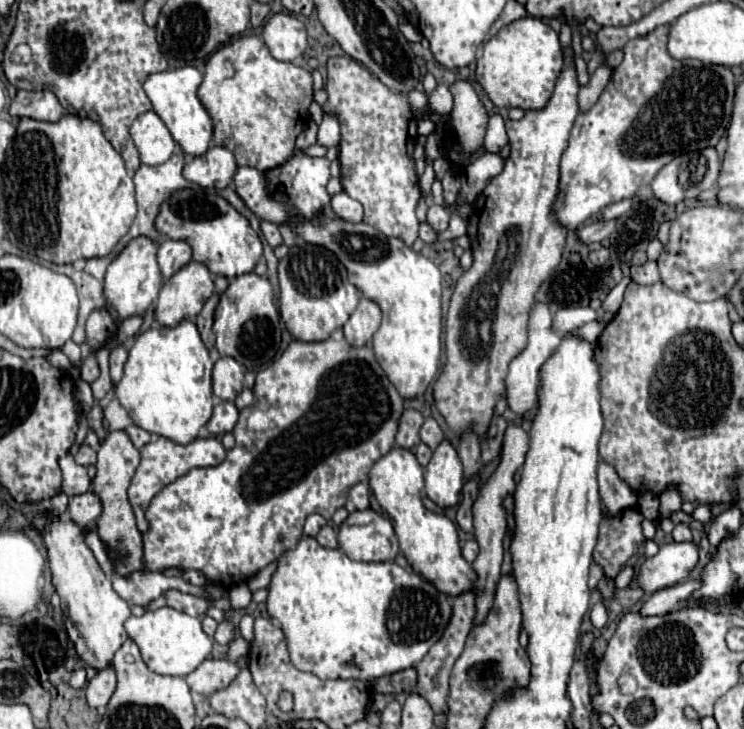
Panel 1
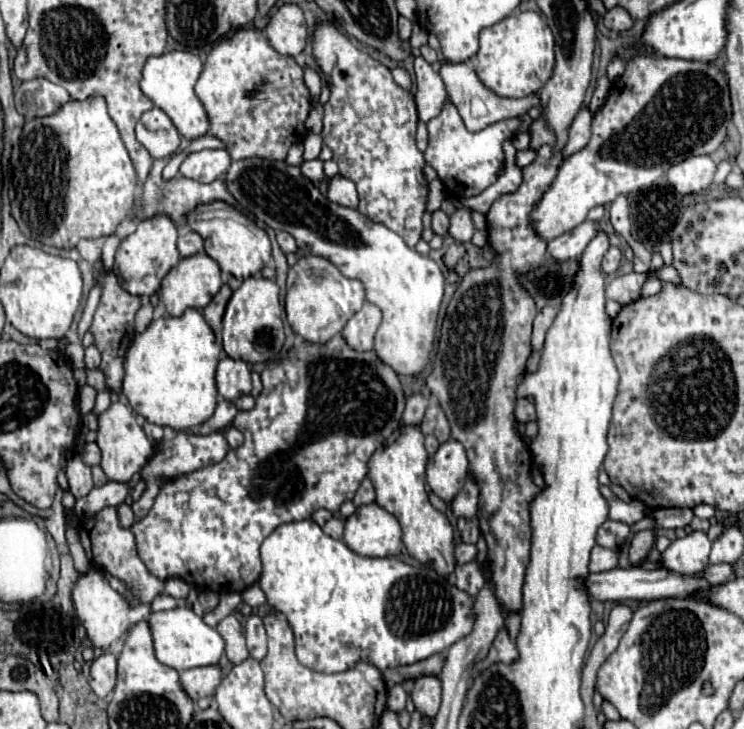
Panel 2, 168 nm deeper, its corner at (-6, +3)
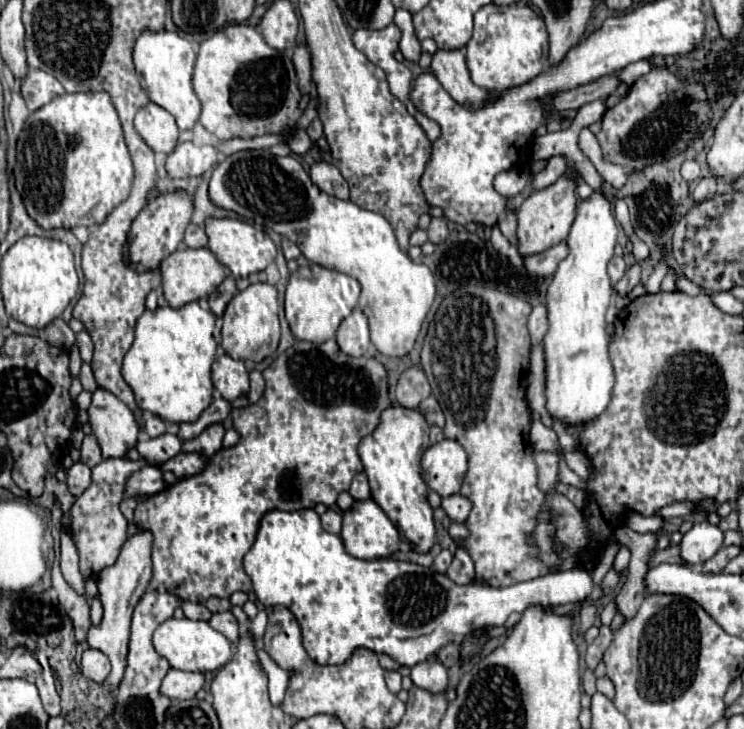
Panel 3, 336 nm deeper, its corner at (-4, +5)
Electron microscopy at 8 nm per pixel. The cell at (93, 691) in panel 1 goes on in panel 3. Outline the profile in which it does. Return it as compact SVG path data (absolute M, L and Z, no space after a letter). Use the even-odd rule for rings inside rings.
M87 649L81 657L81 673L95 681L95 683L103 683L103 679L109 675L111 671L111 665L109 665L109 659L97 651L97 649Z

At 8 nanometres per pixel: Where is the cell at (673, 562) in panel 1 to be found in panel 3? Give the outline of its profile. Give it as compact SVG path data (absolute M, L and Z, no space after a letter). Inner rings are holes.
M709 521L695 523L681 541L681 557L689 565L699 565L711 559L723 547L723 531Z

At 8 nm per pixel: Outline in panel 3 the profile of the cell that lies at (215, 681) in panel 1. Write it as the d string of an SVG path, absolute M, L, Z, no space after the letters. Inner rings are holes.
M169 669L159 691L169 699L193 699L195 693L203 687L203 683L205 683L203 673Z

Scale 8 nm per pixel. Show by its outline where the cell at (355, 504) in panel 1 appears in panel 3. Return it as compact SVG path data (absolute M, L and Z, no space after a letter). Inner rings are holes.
M365 473L355 475L349 493L351 493L351 497L357 499L357 501L361 501L361 499L369 499L369 497L371 497L371 493L369 493L369 483L367 483L367 475L365 475Z

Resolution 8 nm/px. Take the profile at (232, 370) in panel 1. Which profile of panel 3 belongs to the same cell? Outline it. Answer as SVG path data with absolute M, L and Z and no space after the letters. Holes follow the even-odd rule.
M221 355L213 363L213 385L223 399L233 401L249 391L249 373L243 361L235 361L229 355Z

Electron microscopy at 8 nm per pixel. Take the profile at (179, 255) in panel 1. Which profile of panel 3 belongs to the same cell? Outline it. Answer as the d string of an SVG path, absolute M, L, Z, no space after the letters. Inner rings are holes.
M189 225L187 231L185 231L185 245L187 247L207 247L207 235L205 235L205 229L203 227L197 227L197 225Z

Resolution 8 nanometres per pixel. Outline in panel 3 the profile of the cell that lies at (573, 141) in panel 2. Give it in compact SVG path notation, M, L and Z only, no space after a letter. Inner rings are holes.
M563 157L549 159L549 163L545 165L545 169L533 175L533 181L531 181L533 191L539 191L539 189L545 189L545 187L553 185L565 173L565 169L567 169L567 165L565 165Z

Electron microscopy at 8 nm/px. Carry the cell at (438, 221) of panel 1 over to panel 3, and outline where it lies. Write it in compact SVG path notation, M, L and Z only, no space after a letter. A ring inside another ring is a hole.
M433 217L431 219L431 225L427 229L427 237L431 243L443 243L449 235L449 229L447 229L447 221L443 217Z

